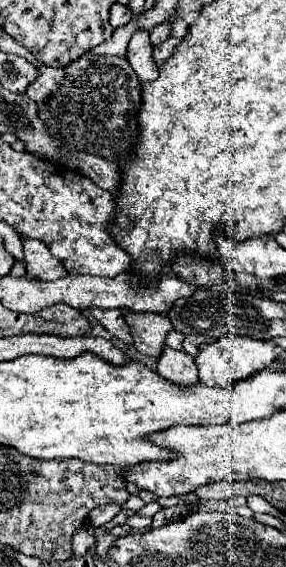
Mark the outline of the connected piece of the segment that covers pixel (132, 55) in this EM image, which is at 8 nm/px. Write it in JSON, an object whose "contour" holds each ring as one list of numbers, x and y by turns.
{"contour":[[142,29,132,35,126,57,138,73,140,81,154,81,154,77,158,77,158,65,152,57,152,43,148,39,148,31]]}

